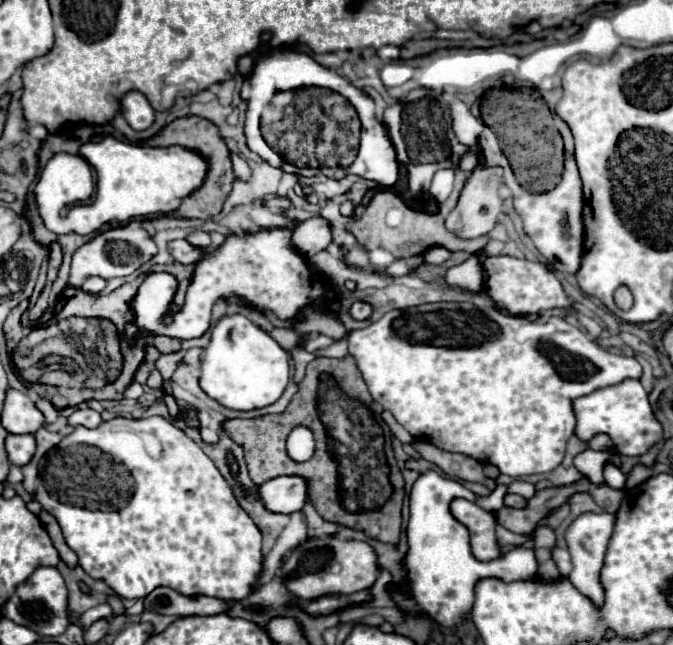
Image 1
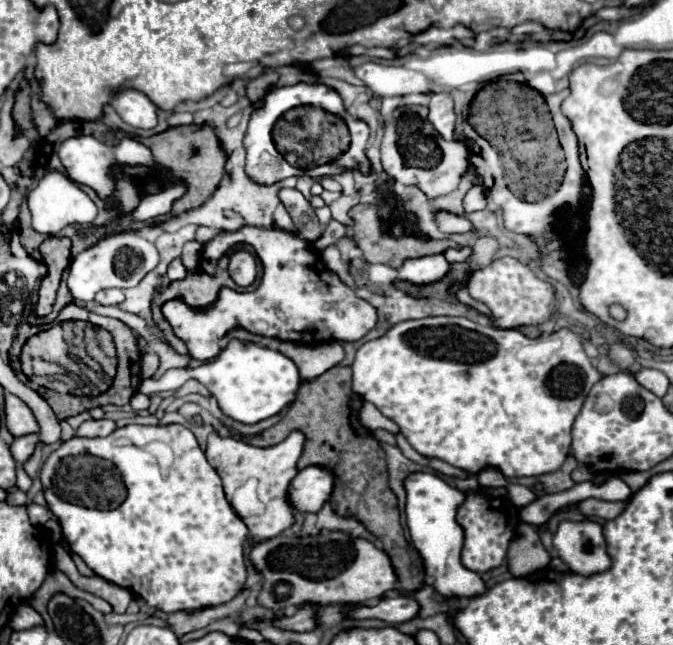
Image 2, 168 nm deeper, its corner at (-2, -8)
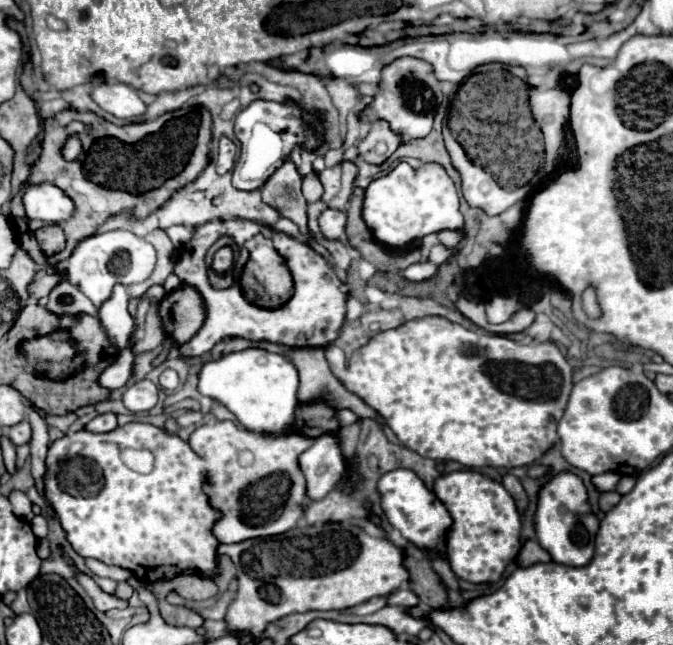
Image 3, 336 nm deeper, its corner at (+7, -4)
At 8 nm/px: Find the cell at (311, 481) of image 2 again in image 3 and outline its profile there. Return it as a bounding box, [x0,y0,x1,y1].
[299,434,345,500]

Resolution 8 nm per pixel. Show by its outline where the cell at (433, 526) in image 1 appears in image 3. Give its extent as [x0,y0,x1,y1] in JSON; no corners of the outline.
[377,470,451,550]

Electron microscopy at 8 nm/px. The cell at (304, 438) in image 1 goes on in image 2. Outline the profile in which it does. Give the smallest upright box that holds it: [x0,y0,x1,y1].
[206,430,304,540]

